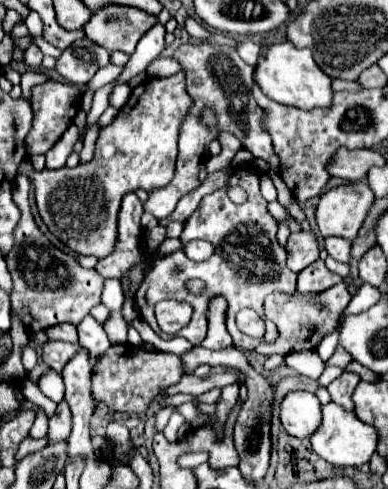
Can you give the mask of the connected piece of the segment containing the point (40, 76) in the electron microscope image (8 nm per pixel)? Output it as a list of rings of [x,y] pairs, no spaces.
[[[26,71],[26,73],[22,73],[22,81],[20,81],[22,95],[28,99],[28,97],[30,97],[30,89],[32,89],[32,85],[46,83],[48,79],[50,79],[50,75],[48,75],[46,71]]]

